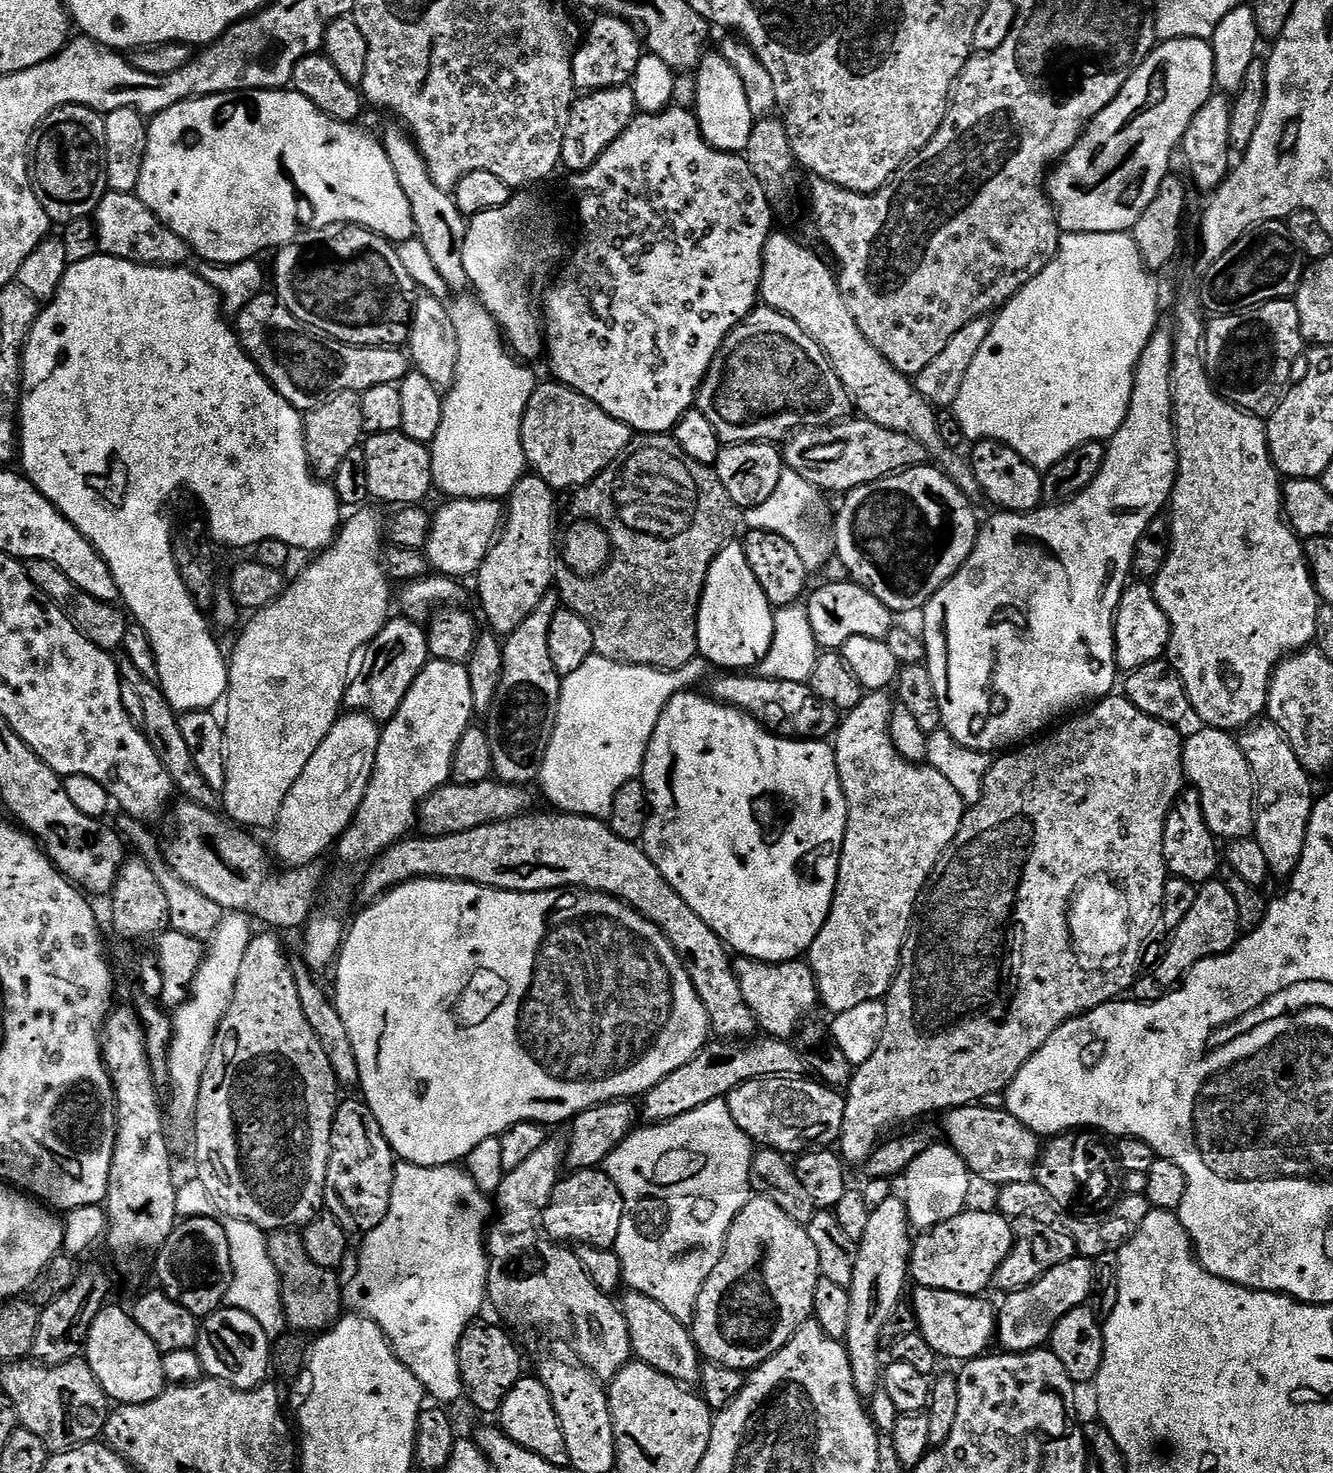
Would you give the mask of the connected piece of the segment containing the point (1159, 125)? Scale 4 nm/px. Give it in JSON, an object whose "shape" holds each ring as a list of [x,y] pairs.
{"shape":[[[1166,40],[1157,43],[1156,47],[1143,57],[1133,68],[1128,81],[1122,86],[1122,90],[1114,98],[1114,102],[1110,102],[1110,106],[1106,106],[1095,116],[1083,134],[1080,140],[1064,155],[1063,160],[1059,161],[1051,169],[1050,175],[1046,180],[1046,191],[1048,199],[1051,200],[1053,208],[1056,210],[1058,223],[1065,233],[1070,232],[1128,232],[1138,222],[1138,218],[1142,218],[1142,210],[1146,210],[1146,206],[1150,206],[1150,202],[1154,202],[1154,194],[1158,194],[1158,190],[1162,186],[1162,182],[1170,174],[1168,168],[1172,164],[1172,155],[1177,155],[1178,149],[1181,147],[1184,135],[1186,134],[1186,126],[1190,126],[1190,122],[1194,122],[1194,114],[1198,114],[1198,110],[1202,110],[1202,106],[1207,100],[1214,95],[1216,88],[1216,75],[1214,74],[1214,50],[1211,43],[1207,40]]]}

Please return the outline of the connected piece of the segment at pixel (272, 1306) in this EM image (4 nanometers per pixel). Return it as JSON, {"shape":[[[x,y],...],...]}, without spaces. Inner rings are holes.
{"shape":[[[233,1216],[223,1217],[226,1238],[230,1242],[230,1262],[232,1263],[232,1285],[226,1297],[227,1307],[246,1310],[258,1326],[266,1330],[270,1338],[277,1338],[286,1332],[284,1299],[280,1296],[280,1275],[274,1270],[270,1258],[268,1236],[263,1228],[245,1220],[235,1220]]]}

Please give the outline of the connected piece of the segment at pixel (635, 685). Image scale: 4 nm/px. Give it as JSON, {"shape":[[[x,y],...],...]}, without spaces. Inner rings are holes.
{"shape":[[[593,654],[586,658],[586,662],[582,662],[582,666],[578,666],[578,670],[574,670],[574,674],[563,677],[556,729],[550,738],[550,746],[538,777],[539,783],[544,783],[544,796],[553,804],[551,807],[569,816],[607,817],[614,806],[614,794],[618,794],[626,782],[641,775],[654,726],[670,698],[679,692],[695,689],[699,680],[707,681],[708,671],[708,661],[699,654],[686,662],[686,666],[673,672],[653,670],[650,666],[637,664],[619,664],[610,658]]]}

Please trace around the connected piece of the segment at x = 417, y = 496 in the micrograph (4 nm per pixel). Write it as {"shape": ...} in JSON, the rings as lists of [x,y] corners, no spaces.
{"shape":[[[402,431],[368,436],[362,444],[370,485],[370,497],[392,506],[420,506],[431,492],[432,450],[428,444],[408,438]]]}

